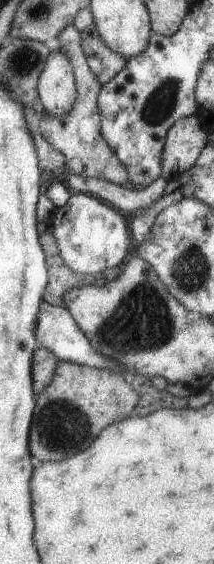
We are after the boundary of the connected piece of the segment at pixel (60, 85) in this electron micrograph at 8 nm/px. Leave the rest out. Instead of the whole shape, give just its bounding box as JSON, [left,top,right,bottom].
[38,49,77,116]

